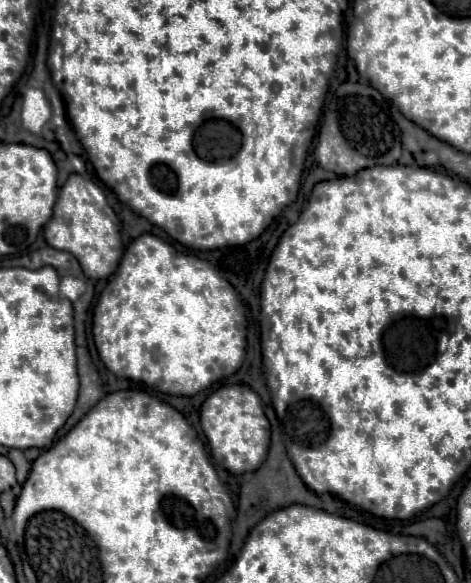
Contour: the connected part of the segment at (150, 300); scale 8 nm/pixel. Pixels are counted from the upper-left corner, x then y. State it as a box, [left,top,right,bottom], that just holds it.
[92,233,244,397]

